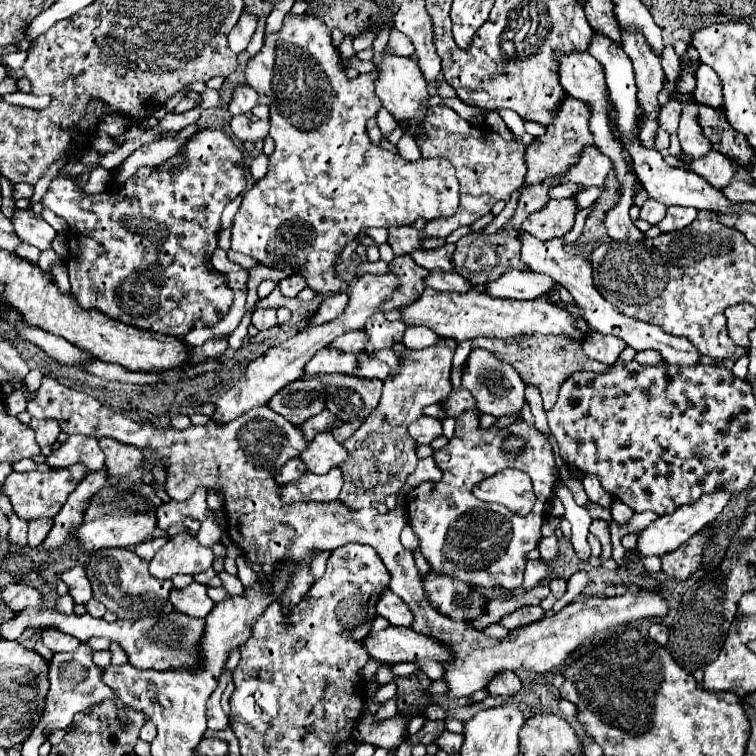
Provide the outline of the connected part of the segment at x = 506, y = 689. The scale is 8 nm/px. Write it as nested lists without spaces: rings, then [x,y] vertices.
[[[499,672],[489,684],[487,690],[491,696],[519,696],[523,692],[521,678],[513,672]]]

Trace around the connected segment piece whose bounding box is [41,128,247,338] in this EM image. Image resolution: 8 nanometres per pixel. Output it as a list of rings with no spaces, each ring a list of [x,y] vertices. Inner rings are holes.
[[[207,128],[207,130],[199,130],[197,134],[193,134],[189,138],[189,144],[185,146],[185,152],[183,156],[187,158],[185,166],[187,168],[177,168],[177,170],[171,170],[171,172],[153,172],[153,168],[139,168],[135,172],[135,176],[131,176],[123,188],[119,192],[103,192],[103,194],[97,194],[97,196],[83,196],[81,190],[75,190],[75,180],[73,178],[55,178],[47,190],[47,194],[43,196],[41,204],[43,208],[49,208],[53,210],[57,216],[65,218],[73,230],[73,234],[79,234],[79,240],[87,240],[87,248],[71,248],[69,252],[69,258],[67,258],[67,272],[69,272],[69,280],[71,280],[71,288],[73,288],[73,296],[75,300],[79,302],[81,308],[85,310],[99,310],[103,312],[105,316],[113,318],[113,320],[121,320],[123,324],[133,324],[137,328],[145,328],[149,332],[165,332],[169,336],[185,336],[187,332],[193,330],[195,322],[203,322],[207,328],[215,326],[223,316],[227,316],[231,304],[233,304],[233,292],[231,288],[227,286],[227,280],[223,274],[219,272],[211,272],[203,258],[205,256],[211,256],[215,246],[217,246],[217,232],[221,228],[221,212],[223,208],[237,196],[245,190],[245,172],[243,172],[243,154],[241,150],[233,144],[233,140],[221,132],[221,130],[213,130],[213,128]]]

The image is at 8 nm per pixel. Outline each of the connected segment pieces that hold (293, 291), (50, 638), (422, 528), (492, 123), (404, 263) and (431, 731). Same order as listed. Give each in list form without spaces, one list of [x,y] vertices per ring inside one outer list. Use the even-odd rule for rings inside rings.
[[[289,276],[285,280],[279,282],[279,290],[283,296],[297,296],[301,290],[305,288],[305,280],[301,280],[301,276]]]
[[[49,628],[49,632],[43,632],[41,638],[43,638],[43,644],[51,652],[73,652],[81,644],[81,640],[77,640],[75,636],[69,636],[63,632],[53,632],[53,628]]]
[[[469,410],[457,418],[455,436],[449,440],[449,444],[435,452],[437,466],[443,470],[443,478],[439,482],[427,482],[419,484],[415,490],[407,494],[407,516],[413,532],[419,536],[421,542],[421,554],[431,564],[435,572],[443,572],[447,576],[459,578],[473,588],[487,588],[487,590],[501,590],[501,592],[513,592],[523,582],[523,570],[527,564],[527,554],[537,546],[541,540],[541,526],[545,522],[545,510],[547,502],[553,498],[553,490],[557,484],[557,478],[553,476],[553,448],[547,442],[547,438],[529,426],[523,420],[517,420],[509,428],[497,430],[495,426],[481,430],[479,428],[479,410]],[[507,436],[521,436],[525,440],[523,448],[513,456],[513,452],[505,452],[503,444]],[[503,468],[517,468],[531,476],[533,488],[537,494],[533,512],[529,516],[515,516],[507,508],[483,508],[481,500],[471,496],[471,490],[481,480],[497,474]]]
[[[485,110],[485,124],[487,124],[493,132],[497,132],[503,140],[511,140],[511,138],[513,138],[513,134],[511,134],[509,128],[505,126],[503,118],[501,118],[499,112],[495,112],[495,110]]]
[[[403,254],[403,256],[397,256],[391,266],[389,266],[391,272],[395,272],[401,280],[401,288],[391,296],[391,300],[383,306],[383,308],[393,308],[393,310],[399,310],[399,308],[405,308],[409,304],[413,304],[415,300],[421,298],[423,290],[427,288],[425,286],[425,278],[429,276],[429,270],[417,266],[409,254]]]
[[[427,720],[425,726],[423,726],[417,734],[409,736],[409,740],[411,740],[413,744],[417,744],[417,742],[431,744],[431,742],[437,740],[443,732],[445,732],[445,720]]]

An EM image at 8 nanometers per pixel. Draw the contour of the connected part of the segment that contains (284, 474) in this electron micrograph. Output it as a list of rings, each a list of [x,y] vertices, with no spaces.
[[[293,458],[293,460],[289,460],[289,462],[285,464],[285,468],[281,468],[281,470],[277,472],[275,480],[277,480],[279,484],[289,484],[289,482],[293,482],[293,480],[299,480],[305,472],[307,472],[307,470],[305,470],[305,464],[303,464],[301,460]]]

